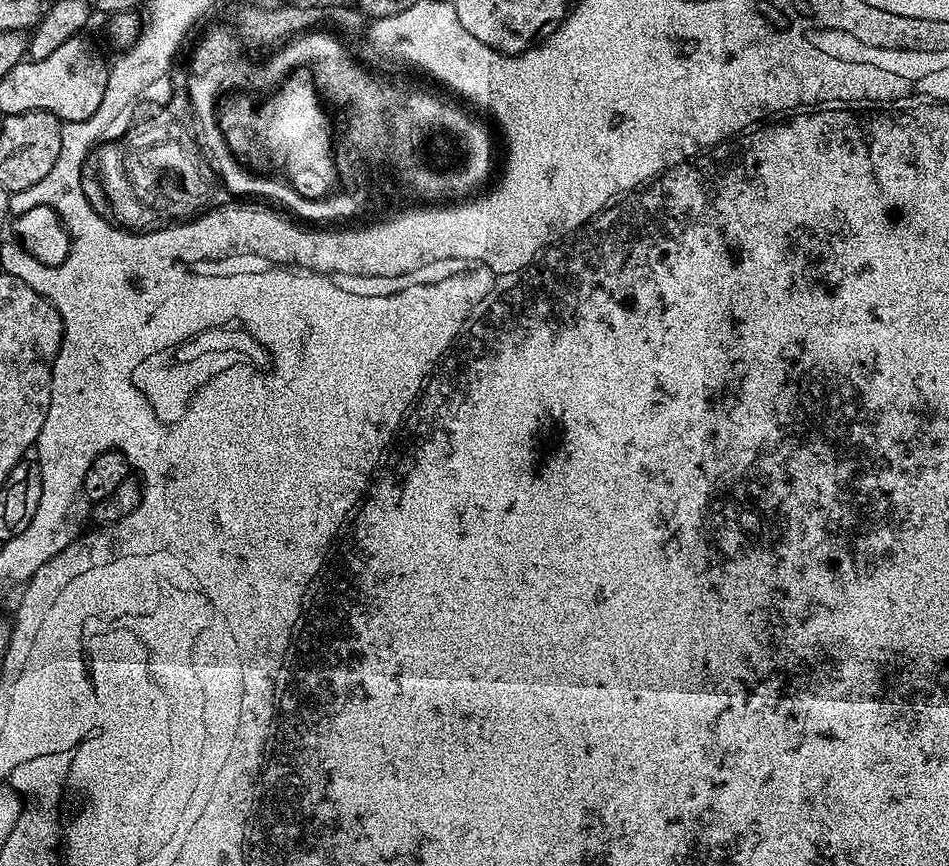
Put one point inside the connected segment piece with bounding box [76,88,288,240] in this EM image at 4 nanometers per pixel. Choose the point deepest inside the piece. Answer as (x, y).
(147, 179)

